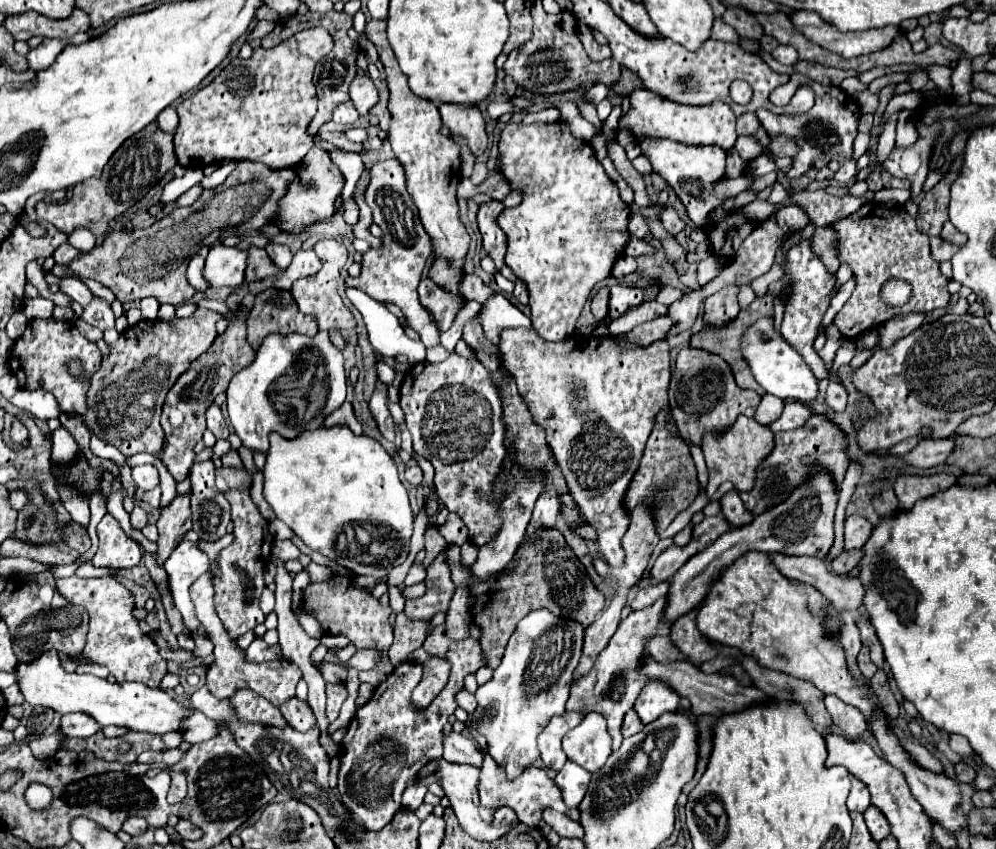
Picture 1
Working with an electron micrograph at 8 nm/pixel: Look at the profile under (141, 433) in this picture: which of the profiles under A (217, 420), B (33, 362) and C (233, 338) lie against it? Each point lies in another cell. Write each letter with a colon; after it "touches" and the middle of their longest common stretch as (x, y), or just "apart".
A: apart
B: touches (88, 387)
C: touches (172, 387)

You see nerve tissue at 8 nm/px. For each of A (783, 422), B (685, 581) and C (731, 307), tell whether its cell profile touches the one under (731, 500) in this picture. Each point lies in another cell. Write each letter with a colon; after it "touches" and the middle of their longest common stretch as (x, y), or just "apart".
A: apart
B: touches (745, 524)
C: apart

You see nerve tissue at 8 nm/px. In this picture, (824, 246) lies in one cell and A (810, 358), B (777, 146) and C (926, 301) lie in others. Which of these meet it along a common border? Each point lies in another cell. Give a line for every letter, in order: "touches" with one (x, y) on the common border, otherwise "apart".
A: touches (820, 259)
B: apart
C: touches (837, 244)

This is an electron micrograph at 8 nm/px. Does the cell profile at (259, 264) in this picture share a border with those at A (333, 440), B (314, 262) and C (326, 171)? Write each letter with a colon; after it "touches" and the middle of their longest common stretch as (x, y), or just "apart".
A: apart
B: touches (266, 277)
C: apart

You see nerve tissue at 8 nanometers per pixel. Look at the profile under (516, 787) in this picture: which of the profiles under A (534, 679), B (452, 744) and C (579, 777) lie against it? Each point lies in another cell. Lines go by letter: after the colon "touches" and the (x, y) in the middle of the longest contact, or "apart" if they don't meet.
A: touches (505, 768)
B: touches (481, 762)
C: touches (561, 795)

